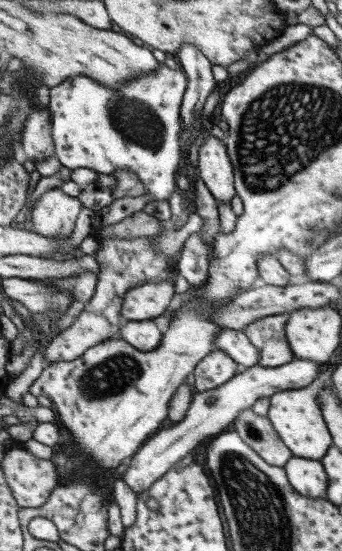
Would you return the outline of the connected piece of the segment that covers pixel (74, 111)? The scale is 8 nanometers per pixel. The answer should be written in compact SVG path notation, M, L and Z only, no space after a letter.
M162 63L159 72L127 82L121 89L107 89L107 85L89 77L75 77L51 88L49 109L53 115L53 140L57 157L71 171L85 167L99 174L115 174L130 170L147 185L147 197L153 201L169 201L177 191L177 169L183 157L181 139L185 136L182 124L182 106L190 84L181 68L169 69Z

